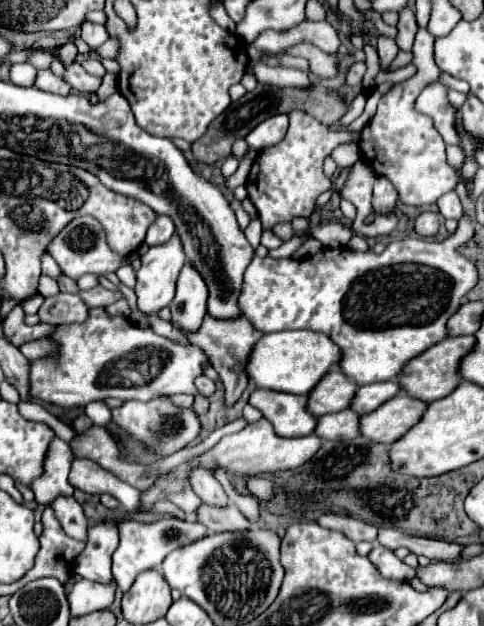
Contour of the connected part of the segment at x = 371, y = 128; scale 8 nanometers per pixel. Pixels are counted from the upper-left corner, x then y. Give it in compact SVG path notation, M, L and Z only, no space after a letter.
M419 29L413 45L413 65L417 73L407 81L395 83L379 101L375 117L361 131L361 159L377 173L387 177L399 193L399 199L407 205L429 205L435 203L441 195L453 191L459 183L467 179L459 171L451 169L445 159L445 143L433 121L413 109L415 97L421 89L439 77L439 67L433 61L433 37L427 29Z

